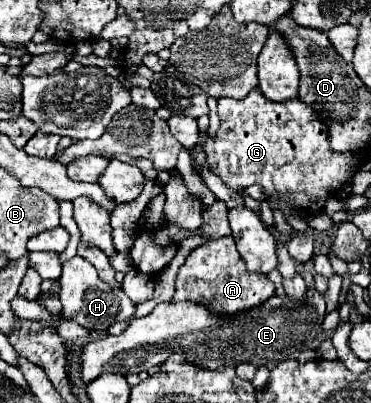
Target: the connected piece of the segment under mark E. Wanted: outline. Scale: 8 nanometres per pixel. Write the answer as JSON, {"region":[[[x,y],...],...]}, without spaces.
{"region":[[[308,289],[306,301],[270,297],[266,303],[238,313],[236,317],[216,317],[204,305],[198,303],[160,303],[146,317],[134,319],[130,327],[120,335],[104,335],[86,343],[80,349],[78,371],[82,383],[98,379],[102,373],[140,373],[154,365],[164,363],[172,353],[182,353],[188,363],[218,369],[220,365],[234,367],[236,363],[274,365],[282,359],[296,359],[316,335],[326,315],[324,297],[316,289]]]}

